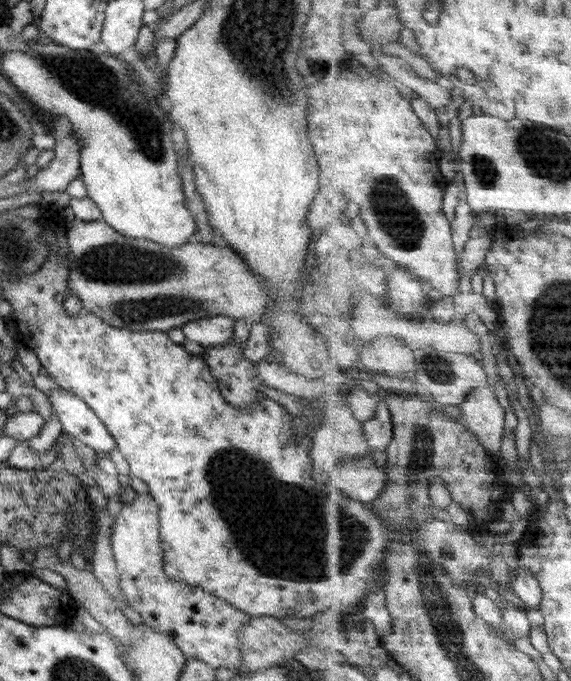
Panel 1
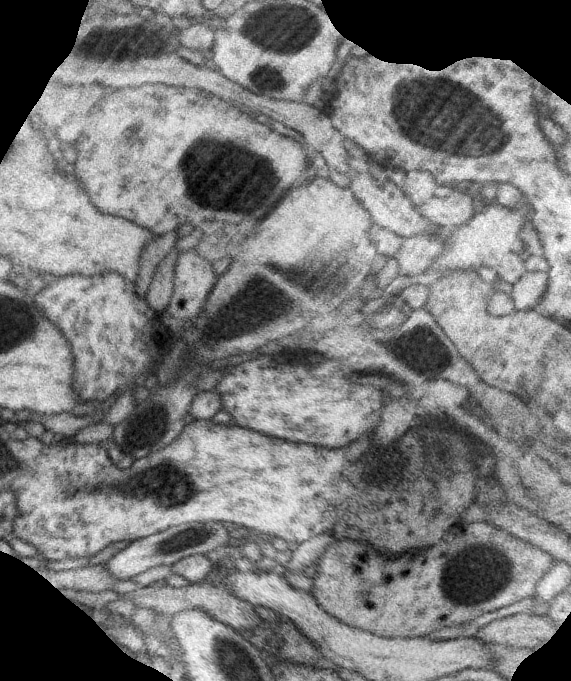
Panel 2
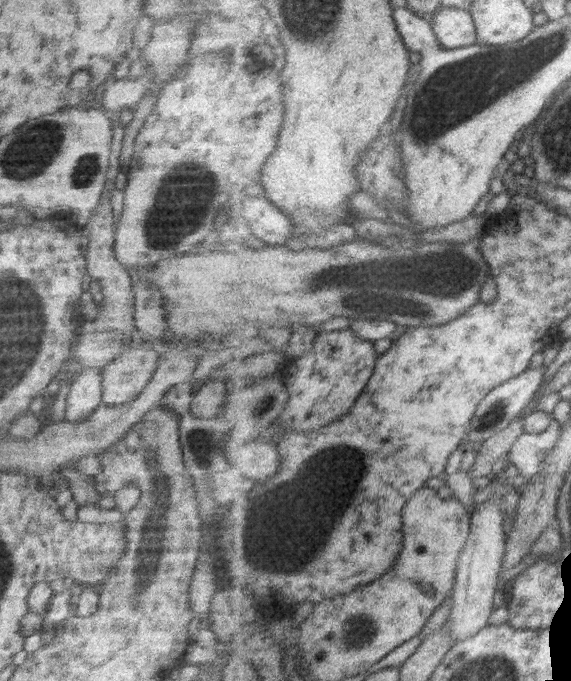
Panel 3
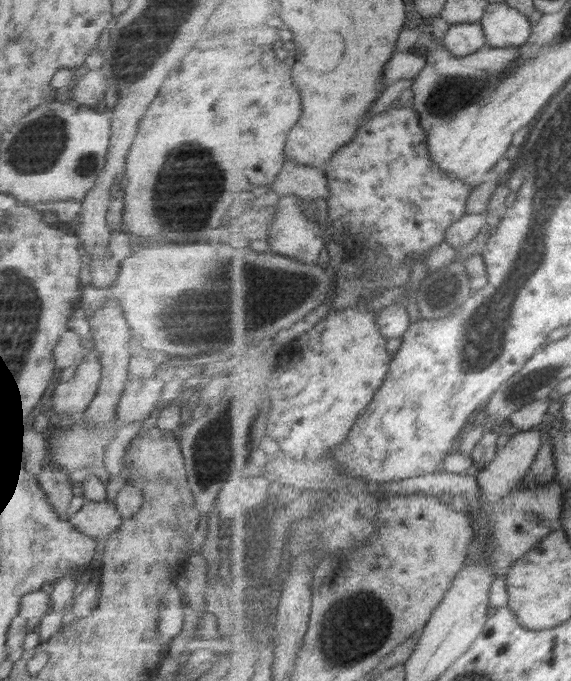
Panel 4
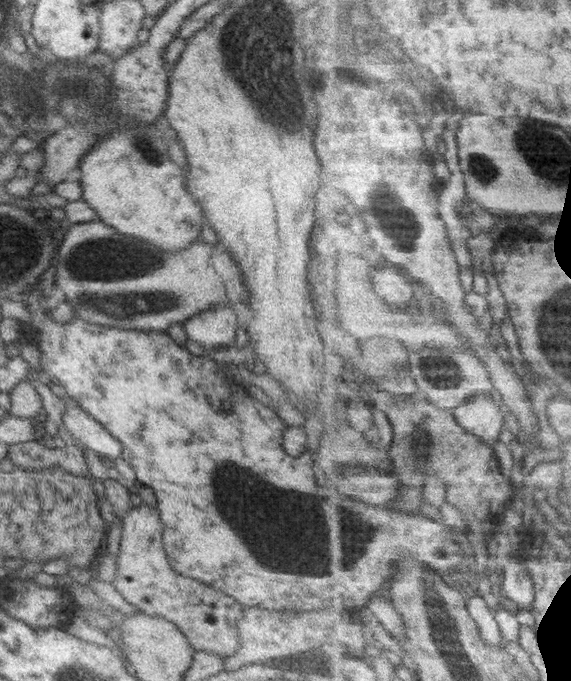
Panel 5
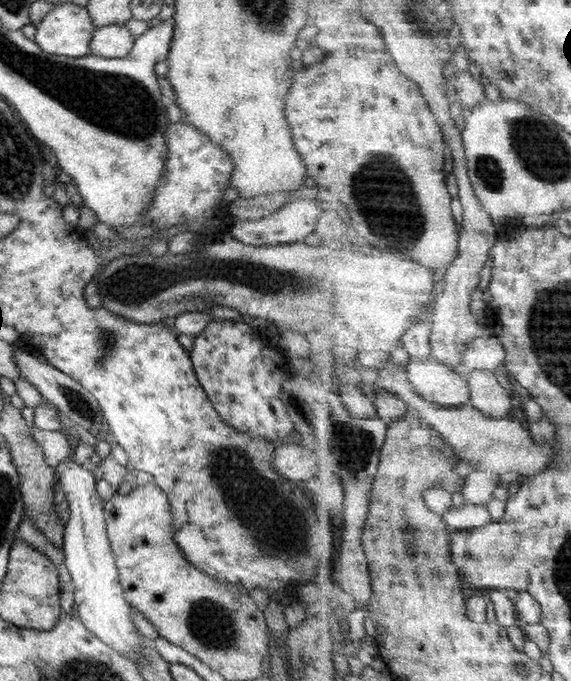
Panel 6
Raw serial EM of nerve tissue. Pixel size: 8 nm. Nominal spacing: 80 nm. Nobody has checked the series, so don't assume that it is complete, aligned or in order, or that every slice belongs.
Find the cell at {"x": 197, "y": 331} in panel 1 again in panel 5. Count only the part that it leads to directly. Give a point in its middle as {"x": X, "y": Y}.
{"x": 217, "y": 327}

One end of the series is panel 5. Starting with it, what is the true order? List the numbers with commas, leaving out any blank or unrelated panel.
5, 1, 3, 6, 2, 4

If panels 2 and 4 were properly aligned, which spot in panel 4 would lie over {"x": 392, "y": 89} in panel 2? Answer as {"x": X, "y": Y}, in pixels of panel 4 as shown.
{"x": 13, "y": 267}

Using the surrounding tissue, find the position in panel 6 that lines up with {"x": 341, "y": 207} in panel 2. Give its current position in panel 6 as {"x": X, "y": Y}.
{"x": 424, "y": 297}

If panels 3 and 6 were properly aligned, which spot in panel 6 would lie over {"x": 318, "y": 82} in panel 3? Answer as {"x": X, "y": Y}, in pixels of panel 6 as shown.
{"x": 259, "y": 84}

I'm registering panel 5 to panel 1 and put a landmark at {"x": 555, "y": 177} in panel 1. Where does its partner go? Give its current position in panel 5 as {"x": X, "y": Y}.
{"x": 554, "y": 175}

